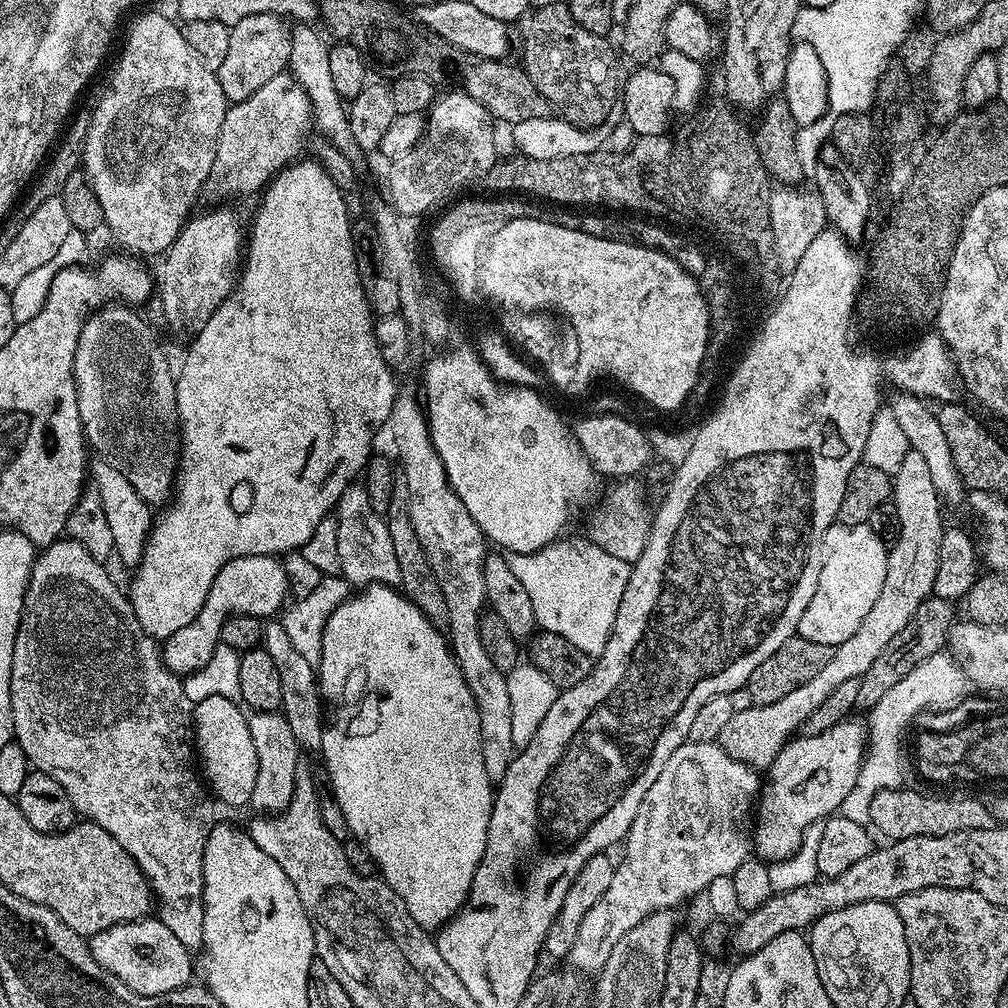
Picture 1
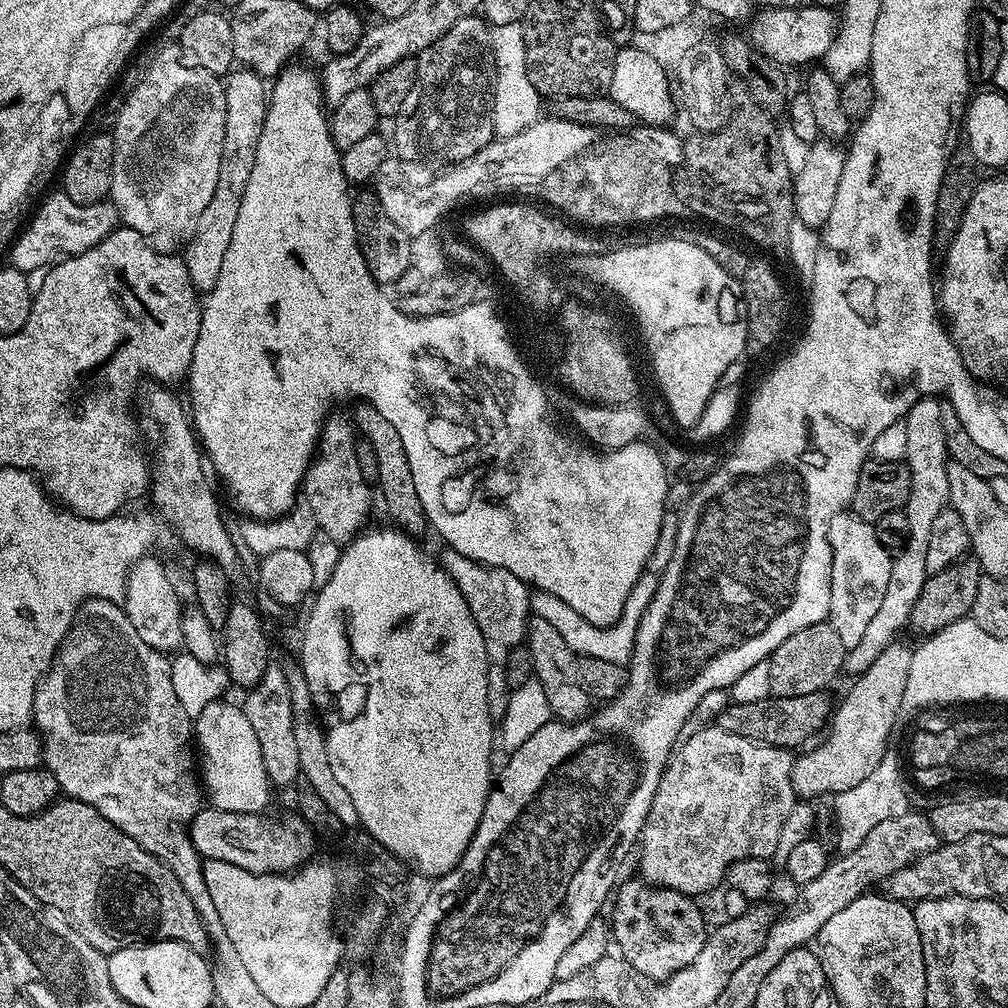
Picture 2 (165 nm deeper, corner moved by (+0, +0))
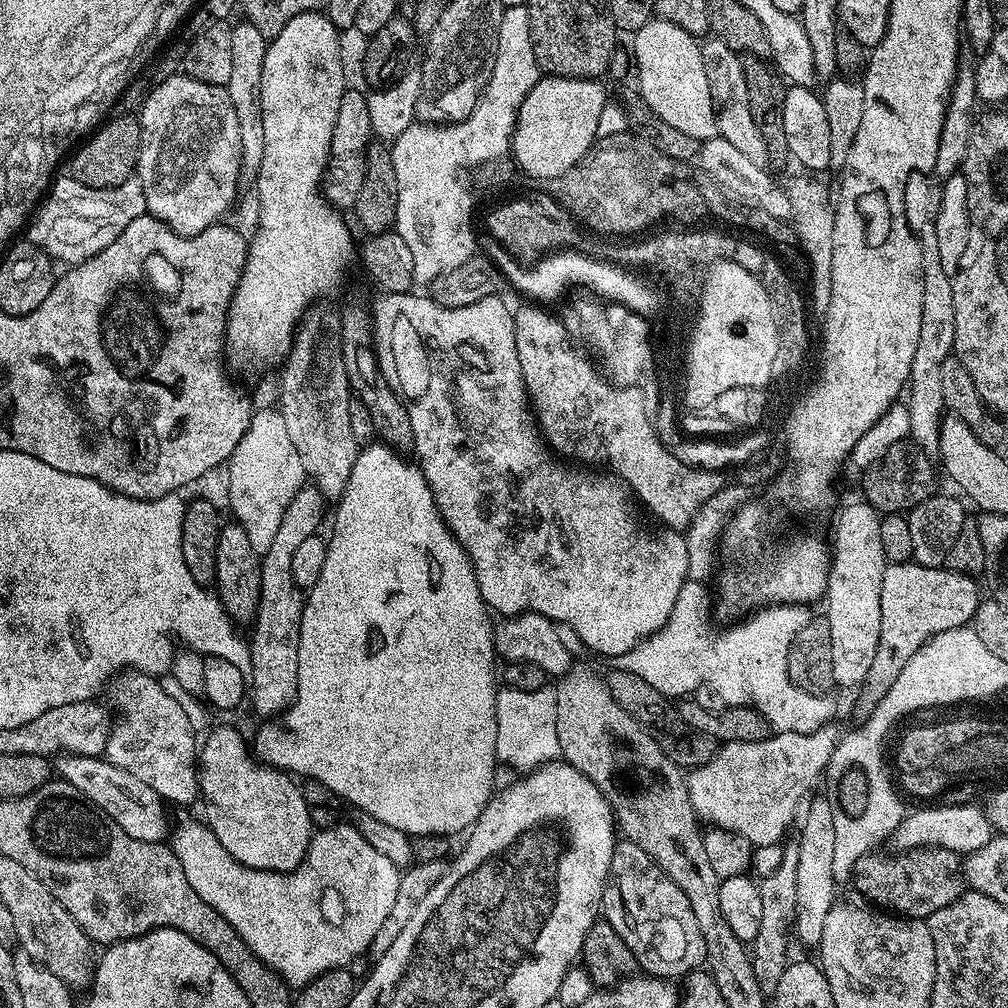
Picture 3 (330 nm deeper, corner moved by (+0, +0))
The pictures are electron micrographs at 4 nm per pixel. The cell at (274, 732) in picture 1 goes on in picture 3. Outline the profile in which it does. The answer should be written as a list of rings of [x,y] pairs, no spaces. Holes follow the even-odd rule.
[[[316,487],[300,488],[286,508],[286,514],[282,516],[282,526],[278,526],[278,534],[274,534],[270,550],[263,552],[260,557],[260,601],[255,621],[250,628],[250,704],[252,700],[260,718],[279,717],[292,704],[298,690],[298,634],[302,626],[306,596],[294,582],[290,562],[293,561],[299,544],[321,531],[324,504],[326,498]]]

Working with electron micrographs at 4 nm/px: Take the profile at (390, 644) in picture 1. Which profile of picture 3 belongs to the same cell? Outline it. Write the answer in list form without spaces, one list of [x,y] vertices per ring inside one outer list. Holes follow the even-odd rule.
[[[383,442],[365,443],[357,451],[354,470],[350,472],[350,482],[346,486],[344,493],[338,498],[337,504],[340,505],[336,508],[336,521],[332,524],[332,536],[329,535],[327,537],[328,549],[326,550],[326,562],[322,566],[322,574],[318,577],[318,582],[314,582],[314,586],[307,589],[306,592],[304,609],[302,610],[302,626],[298,634],[298,690],[296,691],[296,696],[293,698],[289,708],[279,718],[268,718],[261,723],[264,725],[256,732],[254,755],[262,764],[278,768],[282,772],[295,774],[300,778],[317,780],[318,782],[322,782],[322,786],[330,786],[330,790],[334,790],[334,794],[339,796],[345,805],[353,804],[351,807],[355,811],[370,814],[370,818],[378,818],[378,822],[387,822],[389,826],[395,826],[397,830],[402,830],[410,837],[446,836],[452,838],[455,837],[455,832],[464,834],[471,829],[472,825],[476,823],[476,819],[482,814],[484,807],[487,806],[488,801],[492,799],[494,789],[497,787],[495,784],[496,768],[498,769],[496,758],[496,735],[498,734],[498,722],[496,721],[498,668],[496,672],[496,664],[498,665],[498,653],[494,639],[494,620],[492,624],[491,618],[493,619],[493,617],[490,615],[488,603],[482,598],[482,590],[478,590],[478,578],[476,577],[474,566],[470,562],[466,550],[456,541],[456,537],[448,529],[448,523],[442,518],[440,507],[436,505],[434,494],[430,490],[430,486],[424,477],[424,472],[420,469],[419,463],[413,462],[411,459],[409,459],[410,461],[404,459],[408,458],[405,458],[395,448]]]

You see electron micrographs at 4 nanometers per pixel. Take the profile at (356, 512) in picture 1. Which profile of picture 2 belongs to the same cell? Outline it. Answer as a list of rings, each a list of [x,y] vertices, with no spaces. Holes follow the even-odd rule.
[[[337,414],[329,415],[328,419],[324,421],[324,429],[320,432],[320,442],[316,445],[316,455],[312,458],[312,465],[308,468],[308,473],[304,475],[304,483],[302,485],[302,496],[306,503],[310,506],[310,510],[316,516],[316,526],[317,529],[323,535],[329,536],[330,538],[334,538],[334,542],[341,546],[348,544],[354,539],[354,537],[359,536],[361,532],[365,531],[366,525],[369,523],[368,515],[372,512],[372,496],[374,500],[374,492],[370,489],[369,481],[366,481],[362,478],[362,470],[358,470],[358,458],[356,457],[356,442],[358,439],[357,433],[354,431],[354,424],[351,419],[348,420],[344,416],[336,416]]]

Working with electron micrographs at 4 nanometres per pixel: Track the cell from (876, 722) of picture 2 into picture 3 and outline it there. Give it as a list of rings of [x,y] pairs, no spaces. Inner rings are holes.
[[[915,562],[907,564],[885,563],[882,574],[880,599],[880,634],[870,674],[866,674],[859,689],[856,708],[868,716],[880,703],[888,700],[888,691],[894,686],[898,674],[914,654],[930,638],[946,630],[971,625],[982,599],[980,588],[973,577],[943,568],[927,568]]]

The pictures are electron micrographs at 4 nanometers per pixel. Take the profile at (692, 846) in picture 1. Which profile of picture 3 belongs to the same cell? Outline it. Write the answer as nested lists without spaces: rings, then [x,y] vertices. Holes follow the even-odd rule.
[[[831,723],[810,734],[776,732],[762,742],[724,744],[710,762],[687,773],[688,798],[697,821],[737,832],[756,848],[780,844],[796,811],[798,816],[806,797],[813,791],[811,788],[819,780],[821,783],[825,775],[836,745],[842,739],[842,732],[836,727]]]

